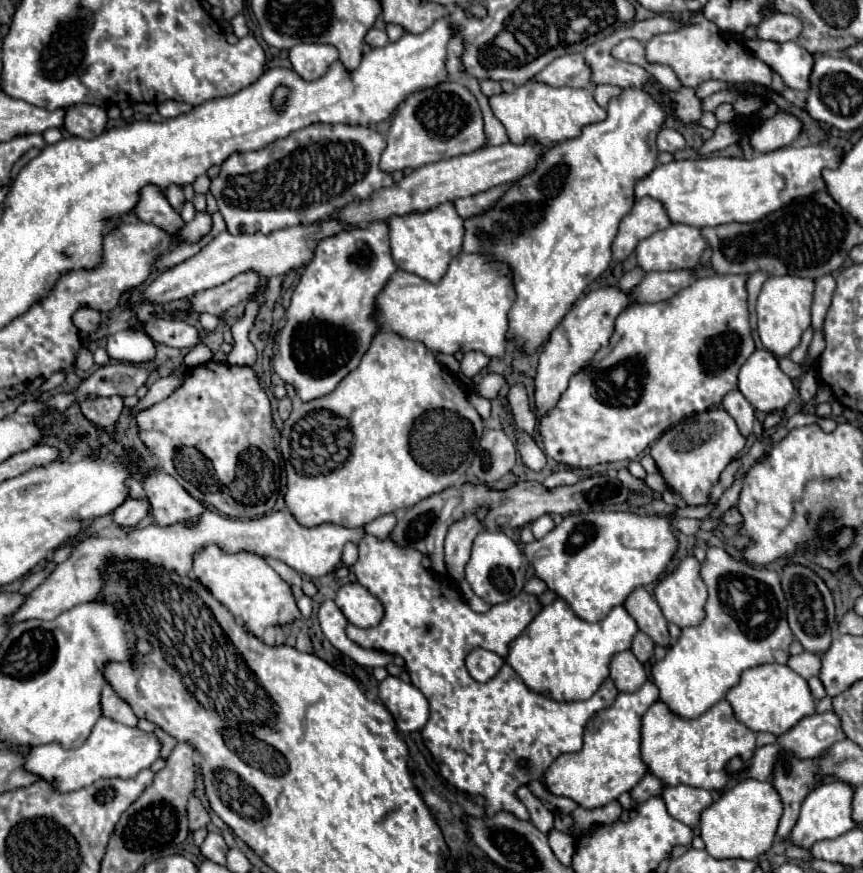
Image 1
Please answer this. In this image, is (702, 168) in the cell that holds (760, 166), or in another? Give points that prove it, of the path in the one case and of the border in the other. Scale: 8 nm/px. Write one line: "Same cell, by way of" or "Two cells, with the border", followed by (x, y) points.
Same cell, by way of (757, 176), (729, 173)

